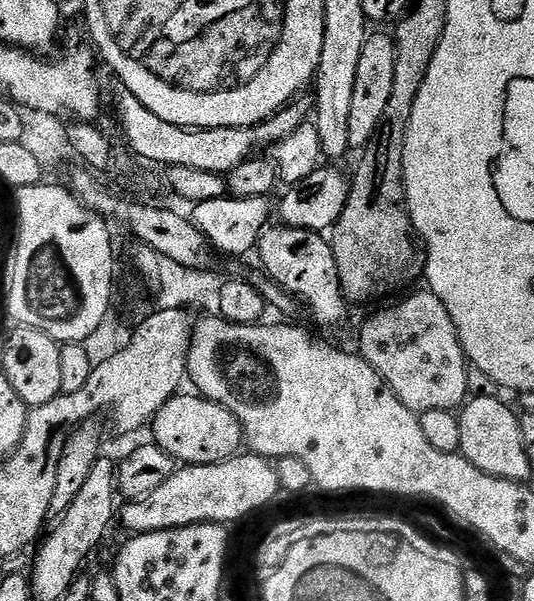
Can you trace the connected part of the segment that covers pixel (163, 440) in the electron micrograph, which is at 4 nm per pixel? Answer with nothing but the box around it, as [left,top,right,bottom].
[149,394,244,466]

